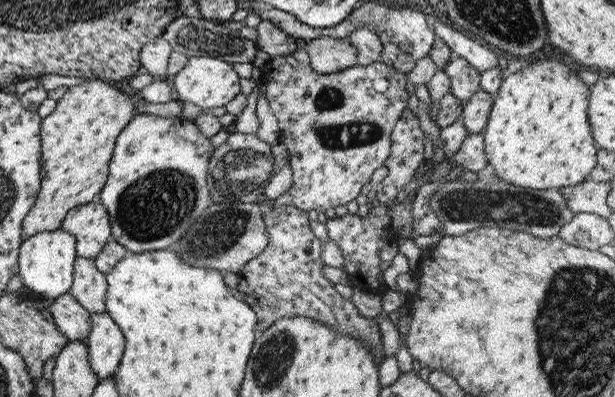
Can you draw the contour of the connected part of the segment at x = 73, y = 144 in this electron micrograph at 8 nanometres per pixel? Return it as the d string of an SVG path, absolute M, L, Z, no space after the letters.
M97 77L85 78L78 85L68 87L62 97L58 98L54 110L41 120L39 131L41 185L30 212L23 218L22 235L20 235L22 241L35 232L56 230L71 208L86 204L98 195L106 182L115 139L132 117L133 101L131 98L117 88L109 86L107 81L97 79Z

